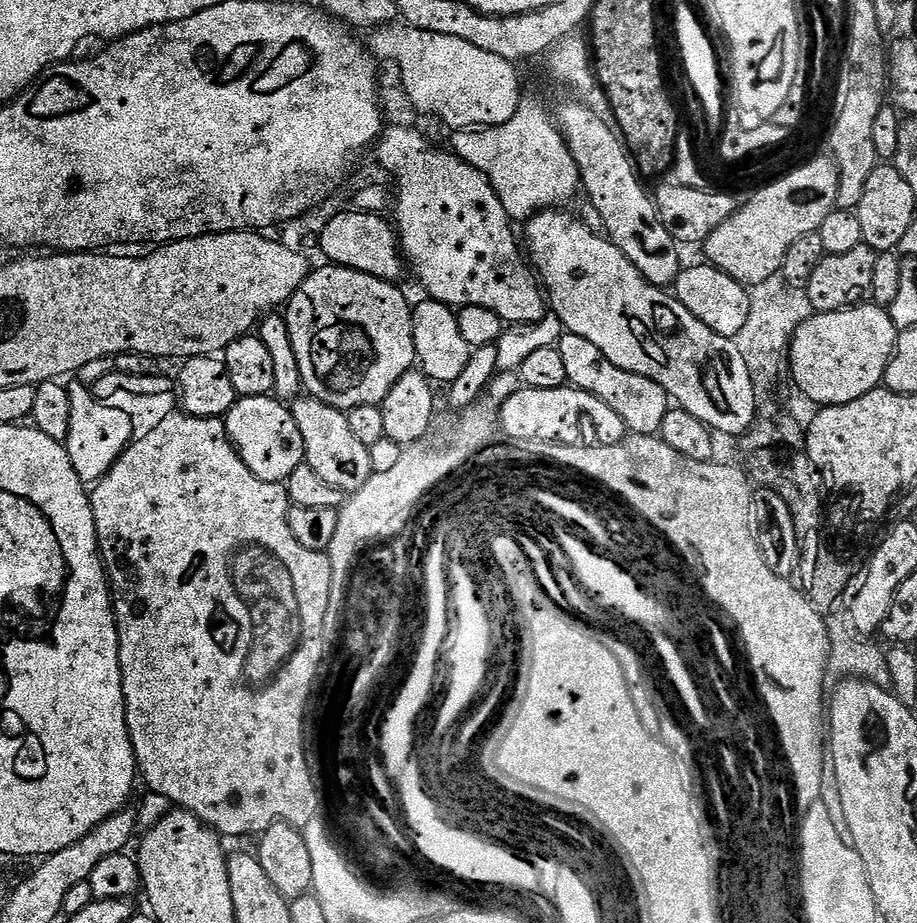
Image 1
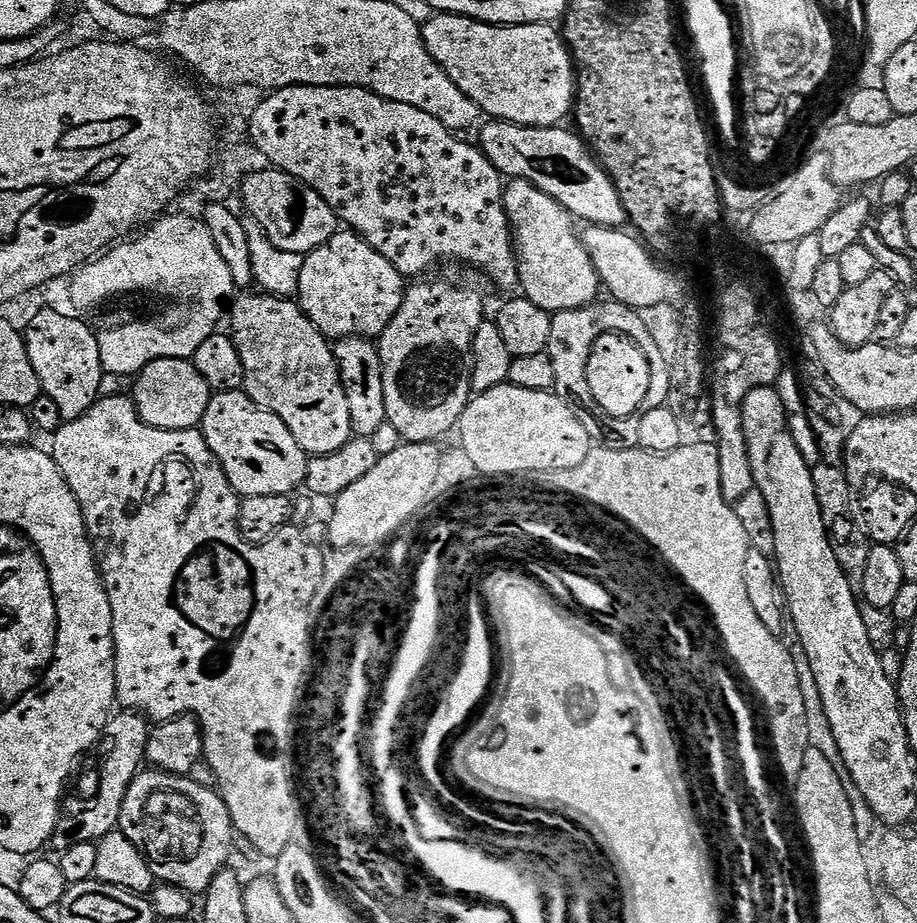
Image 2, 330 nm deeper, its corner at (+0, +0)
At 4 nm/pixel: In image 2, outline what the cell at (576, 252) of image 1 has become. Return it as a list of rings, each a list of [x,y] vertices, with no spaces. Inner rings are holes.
[[[525,180],[507,181],[504,205],[508,223],[514,229],[516,262],[520,265],[519,287],[524,288],[526,299],[549,314],[563,314],[593,303],[602,285],[590,254],[584,249],[583,239],[578,235],[578,228],[576,232],[572,213],[550,198],[550,194]]]

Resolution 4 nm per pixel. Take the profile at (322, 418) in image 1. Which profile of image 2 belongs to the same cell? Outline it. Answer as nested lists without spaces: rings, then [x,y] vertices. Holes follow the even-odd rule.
[[[252,293],[239,295],[230,308],[230,330],[243,362],[243,391],[260,408],[282,418],[311,457],[340,450],[354,433],[331,343],[293,299]]]

